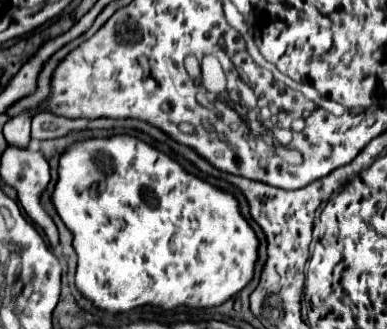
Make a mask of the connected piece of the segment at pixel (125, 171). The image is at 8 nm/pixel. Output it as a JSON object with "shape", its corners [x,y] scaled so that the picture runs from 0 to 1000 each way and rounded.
{"shape":[[[292,413],[292,419],[271,419],[271,426],[199,432],[152,486],[152,547],[147,547],[147,565],[142,565],[142,584],[137,584],[137,614],[142,614],[142,632],[158,657],[158,669],[194,711],[189,754],[204,778],[194,863],[209,881],[209,894],[225,900],[230,912],[240,912],[240,924],[256,930],[261,942],[328,948],[328,942],[370,930],[370,924],[395,924],[395,930],[416,930],[416,936],[457,936],[457,930],[540,936],[540,930],[566,930],[581,912],[592,912],[602,894],[612,894],[623,875],[633,875],[638,857],[654,845],[669,729],[664,729],[654,693],[643,687],[643,675],[623,657],[612,602],[592,584],[576,584],[576,578],[566,578],[566,571],[483,529],[463,498],[452,498],[447,486],[437,492],[437,486],[442,480],[426,474],[421,462],[411,462],[395,444],[385,444],[385,438],[375,438],[354,419],[339,419],[339,413]]]}

